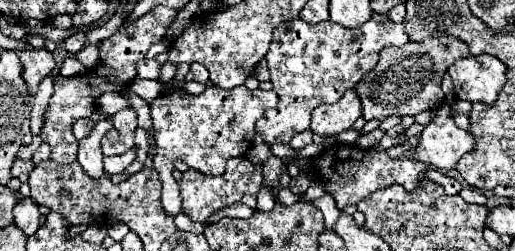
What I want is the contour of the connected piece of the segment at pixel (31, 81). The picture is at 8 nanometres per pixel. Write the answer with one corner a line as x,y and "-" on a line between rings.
25,48
19,52
19,58
25,68
23,78
25,78
31,94
35,94
39,82
55,68
55,58
47,48
39,48
39,50

